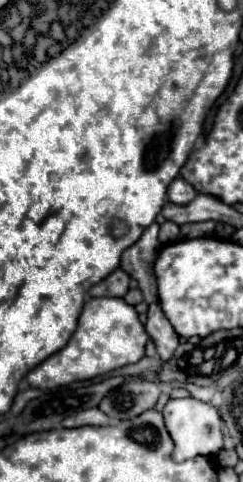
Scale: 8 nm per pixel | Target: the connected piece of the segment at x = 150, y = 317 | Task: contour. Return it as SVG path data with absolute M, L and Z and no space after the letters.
M149 304L145 332L155 342L155 348L157 348L157 354L161 356L161 360L169 360L173 356L173 350L179 344L179 336L175 334L173 326L165 318L159 304Z

